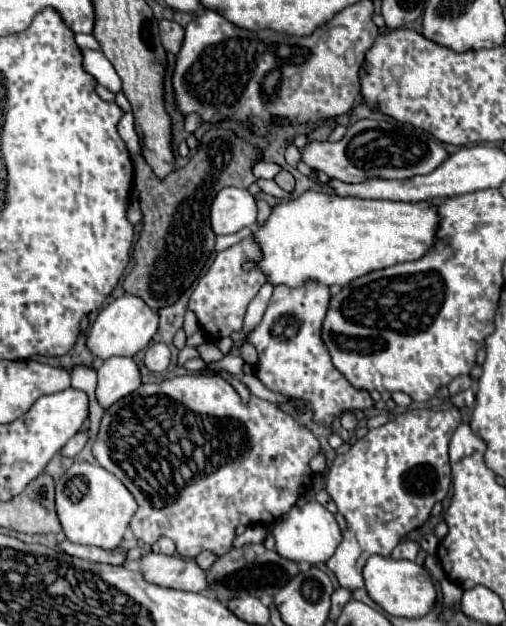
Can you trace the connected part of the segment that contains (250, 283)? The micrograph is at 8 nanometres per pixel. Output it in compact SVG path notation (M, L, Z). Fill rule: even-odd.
M249 238L219 252L215 262L211 264L209 272L199 280L197 288L193 290L193 294L189 298L189 310L195 312L199 326L205 332L209 342L217 342L217 340L241 330L243 316L247 312L249 302L255 298L259 288L267 282L267 278L259 270L251 270L251 272L241 270L241 262L245 262L245 258L249 258L249 256L257 256L257 246L249 246Z

